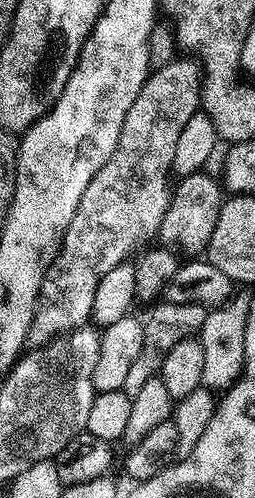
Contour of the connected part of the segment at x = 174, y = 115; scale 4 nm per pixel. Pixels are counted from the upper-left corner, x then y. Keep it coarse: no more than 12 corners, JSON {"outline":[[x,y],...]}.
{"outline":[[202,64],[157,65],[88,182],[30,327],[92,317],[96,286],[158,236]]}

